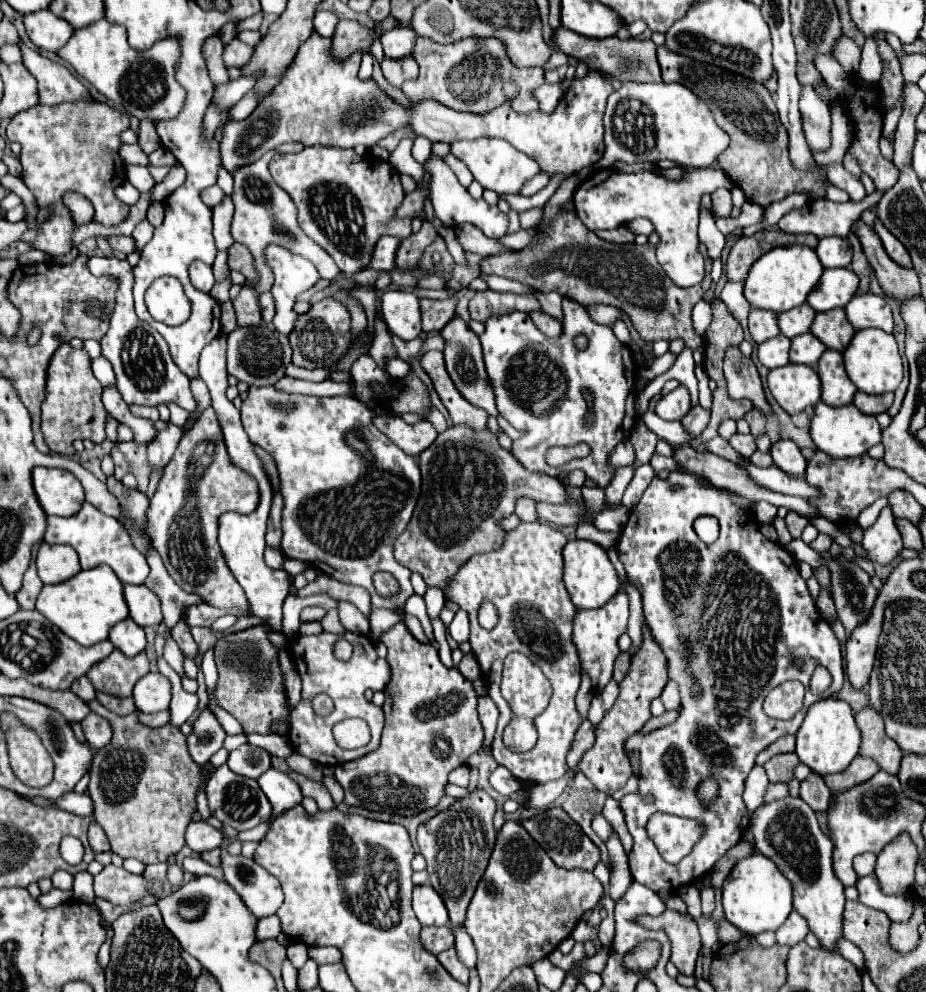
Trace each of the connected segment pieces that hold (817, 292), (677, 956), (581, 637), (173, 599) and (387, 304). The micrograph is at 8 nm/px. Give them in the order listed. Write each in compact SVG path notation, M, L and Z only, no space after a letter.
M850 267L824 269L818 285L808 295L808 303L816 311L830 311L844 307L858 289L858 275Z
M666 909L662 915L644 915L637 919L642 926L652 930L664 930L672 945L672 963L680 973L692 975L696 957L700 951L700 933L696 921L688 915L680 915L676 911Z
M618 591L604 607L600 609L592 609L592 611L584 611L580 609L576 613L574 619L574 645L578 647L578 655L580 655L580 665L590 673L592 679L592 687L596 691L602 691L606 687L606 683L612 679L612 665L620 653L618 649L618 637L622 633L626 633L626 625L628 625L628 597L624 591Z
M148 547L146 551L146 561L150 565L150 575L146 579L146 587L152 589L160 601L162 601L162 613L164 613L164 623L168 627L174 627L180 621L182 609L190 607L194 603L202 603L200 597L194 597L190 593L186 593L184 589L180 589L176 585L176 581L168 575L166 567L162 565L160 555L154 551L154 547Z
M384 291L382 293L382 317L396 337L408 341L422 335L420 303L414 293Z

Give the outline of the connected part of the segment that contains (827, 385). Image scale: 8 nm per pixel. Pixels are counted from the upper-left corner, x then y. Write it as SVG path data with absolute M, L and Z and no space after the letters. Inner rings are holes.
M826 349L818 361L818 375L822 381L822 401L832 407L842 407L852 403L854 393L858 391L844 371L842 353Z

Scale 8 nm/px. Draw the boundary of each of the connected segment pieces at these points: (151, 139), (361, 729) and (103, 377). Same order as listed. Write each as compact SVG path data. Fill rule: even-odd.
M140 121L140 131L138 131L138 145L140 149L150 155L160 147L160 137L156 133L156 125L152 121Z
M346 719L334 725L334 739L344 749L358 749L370 741L370 729L360 719Z
M98 357L98 359L92 361L92 371L94 371L94 375L102 381L102 385L104 385L104 383L106 383L106 385L116 383L116 379L114 379L114 371L112 371L112 365L110 365L104 357Z

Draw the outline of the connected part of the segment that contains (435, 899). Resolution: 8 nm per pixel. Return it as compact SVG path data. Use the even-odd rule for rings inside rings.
M430 885L414 887L412 907L422 925L448 925L448 911L442 897Z

